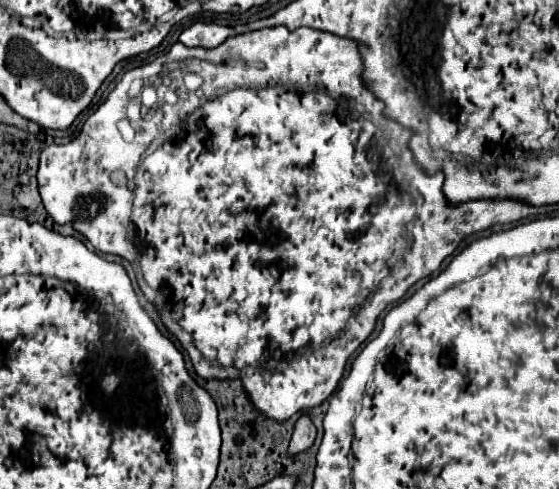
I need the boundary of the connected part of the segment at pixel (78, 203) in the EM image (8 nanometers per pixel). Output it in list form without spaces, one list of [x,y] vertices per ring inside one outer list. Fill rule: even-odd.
[[[267,27],[267,29],[257,29],[249,31],[243,35],[229,37],[225,43],[221,43],[215,49],[187,49],[181,42],[175,43],[169,52],[153,65],[143,65],[137,69],[127,71],[121,81],[115,85],[115,89],[109,93],[109,97],[103,101],[103,105],[85,121],[83,131],[77,135],[67,145],[51,145],[41,151],[39,159],[39,171],[37,171],[37,181],[39,181],[39,195],[43,201],[45,211],[57,225],[69,223],[75,231],[85,235],[91,245],[101,251],[101,253],[113,253],[125,258],[130,262],[135,262],[153,289],[161,289],[165,303],[171,311],[171,317],[167,309],[159,309],[161,319],[167,329],[179,339],[181,345],[187,345],[186,351],[197,371],[199,377],[203,379],[241,379],[243,389],[247,393],[249,403],[253,405],[255,411],[259,411],[265,419],[273,419],[277,423],[283,423],[291,419],[295,413],[309,411],[317,405],[321,405],[337,387],[347,359],[361,347],[361,343],[371,335],[375,329],[375,321],[381,315],[381,311],[401,299],[405,291],[417,283],[419,279],[429,277],[435,273],[445,257],[449,257],[457,245],[471,233],[485,231],[491,225],[505,225],[513,223],[513,199],[477,199],[477,201],[467,201],[467,203],[449,203],[441,191],[443,187],[443,173],[427,175],[413,159],[413,153],[409,149],[409,139],[413,135],[411,129],[403,127],[397,121],[389,121],[387,115],[383,115],[385,103],[379,101],[373,91],[367,87],[363,79],[363,57],[361,57],[361,45],[353,39],[343,39],[325,31],[309,29],[309,27],[299,27],[295,31],[289,31],[287,27]],[[189,59],[197,59],[199,67],[207,69],[208,74],[199,73],[203,79],[201,86],[204,92],[208,92],[208,98],[222,93],[221,97],[215,97],[213,101],[207,101],[199,111],[195,111],[195,129],[181,129],[173,137],[173,155],[169,157],[157,157],[157,163],[149,163],[149,159],[143,161],[141,165],[141,153],[145,151],[145,145],[135,145],[123,141],[117,121],[125,117],[125,103],[127,103],[127,93],[129,85],[137,77],[155,77],[165,71],[165,65],[175,63],[175,61],[185,63]],[[359,107],[367,107],[367,117],[359,111]],[[389,141],[393,147],[401,151],[401,169],[399,169],[399,155],[391,149]],[[115,173],[123,175],[121,179],[113,177]],[[127,223],[133,225],[133,237],[137,237],[137,247],[130,242],[127,235]]]

